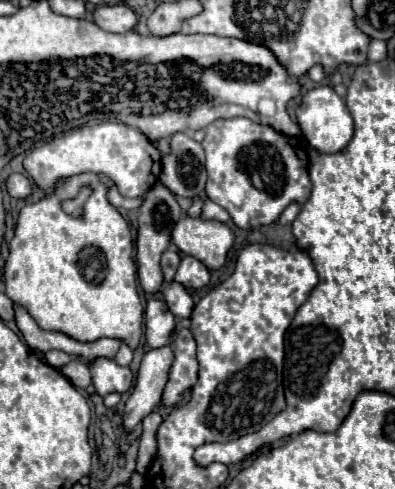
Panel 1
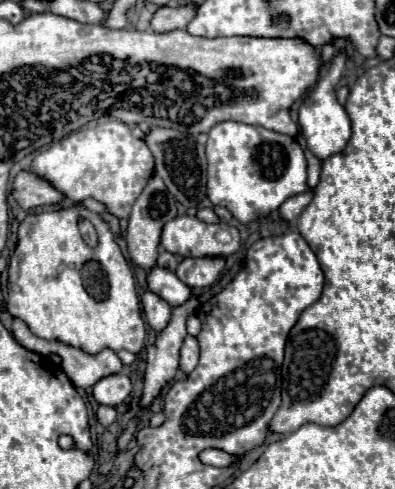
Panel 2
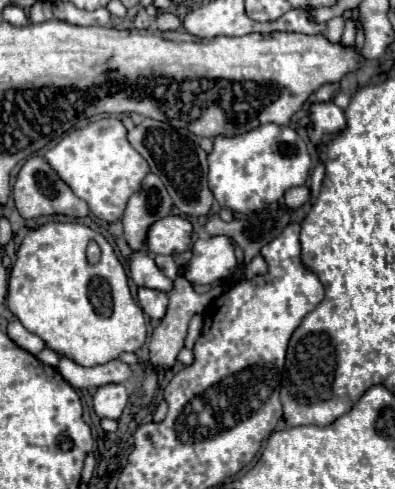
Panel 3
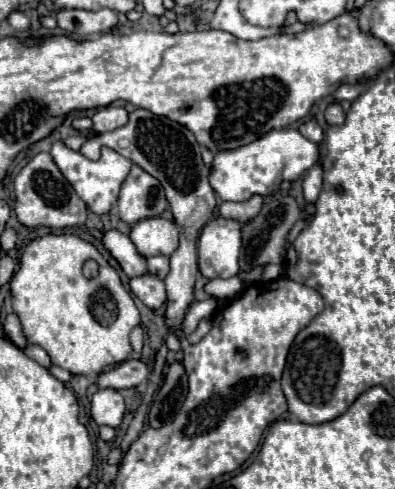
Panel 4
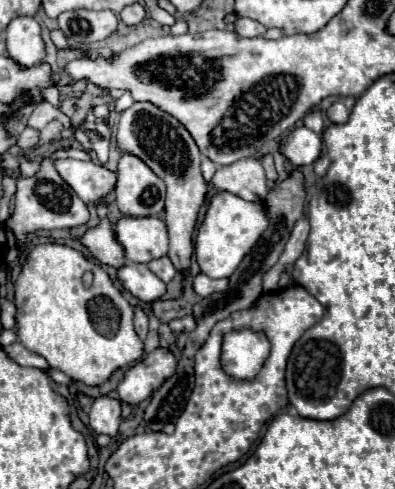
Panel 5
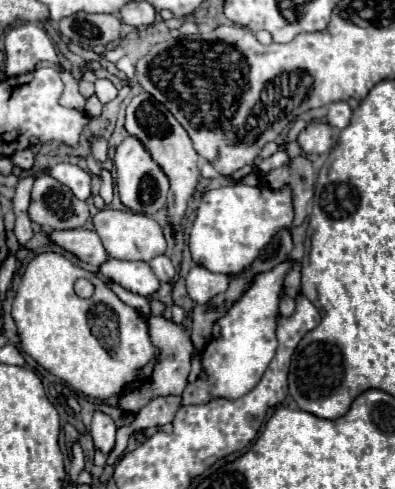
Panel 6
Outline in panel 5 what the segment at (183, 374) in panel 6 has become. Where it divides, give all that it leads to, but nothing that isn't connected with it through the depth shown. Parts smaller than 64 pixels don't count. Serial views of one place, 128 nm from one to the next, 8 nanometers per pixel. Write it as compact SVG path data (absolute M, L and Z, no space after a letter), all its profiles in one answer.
M156 348L144 360L140 360L134 368L130 368L124 380L118 386L120 402L124 404L140 404L150 394L154 394L164 380L176 374L178 358L170 352L170 348Z

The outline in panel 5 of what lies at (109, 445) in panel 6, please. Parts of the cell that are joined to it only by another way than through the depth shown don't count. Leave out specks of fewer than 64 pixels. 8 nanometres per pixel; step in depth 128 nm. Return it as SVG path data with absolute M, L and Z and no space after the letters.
M98 398L90 410L90 428L96 434L116 436L120 426L120 402L114 398Z

